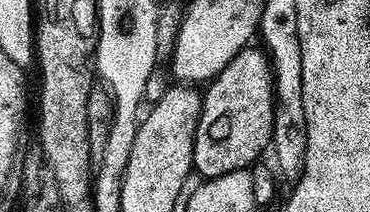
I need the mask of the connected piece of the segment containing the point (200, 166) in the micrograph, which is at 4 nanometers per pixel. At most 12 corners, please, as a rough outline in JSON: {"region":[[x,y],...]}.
{"region":[[251,44],[205,87],[203,179],[253,167],[274,131],[274,67]]}

